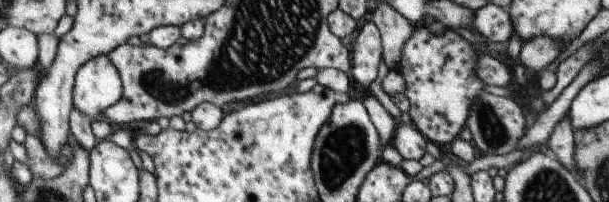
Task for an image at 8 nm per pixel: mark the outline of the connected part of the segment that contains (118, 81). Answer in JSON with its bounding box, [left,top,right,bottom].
[74,55,124,117]

